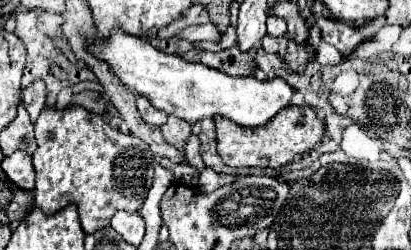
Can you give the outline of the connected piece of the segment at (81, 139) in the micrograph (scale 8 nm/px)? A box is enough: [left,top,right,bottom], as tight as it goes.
[33,106,153,234]

